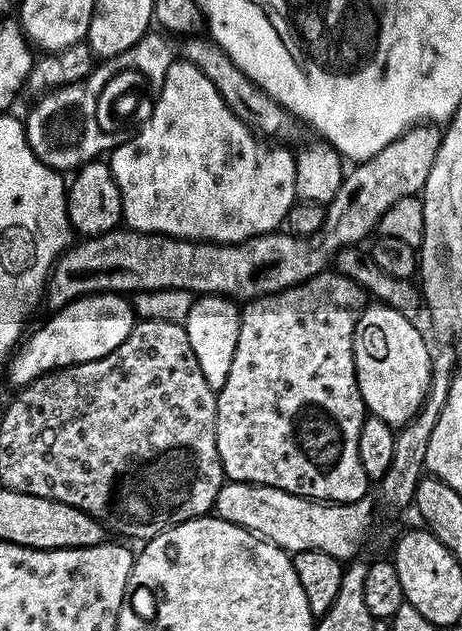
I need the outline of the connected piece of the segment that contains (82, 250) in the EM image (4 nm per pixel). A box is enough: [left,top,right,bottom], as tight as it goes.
[46,124,441,311]

